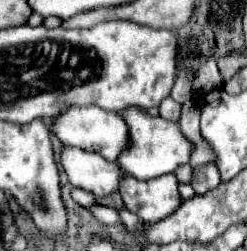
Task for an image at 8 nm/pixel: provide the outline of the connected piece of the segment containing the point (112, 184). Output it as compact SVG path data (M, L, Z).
M70 145L62 147L60 161L74 187L90 191L98 199L118 191L118 181L122 177L118 163L110 163L98 153L86 153Z

